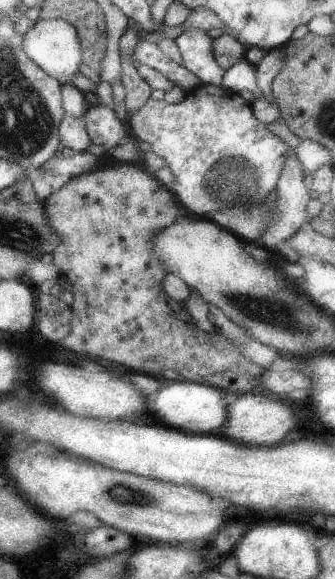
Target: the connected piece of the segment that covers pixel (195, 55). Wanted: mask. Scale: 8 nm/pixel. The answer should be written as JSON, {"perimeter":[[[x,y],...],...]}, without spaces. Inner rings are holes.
{"perimeter":[[[186,28],[175,39],[179,48],[182,66],[203,83],[203,86],[218,86],[224,78],[224,70],[212,56],[212,38],[204,30]]]}

